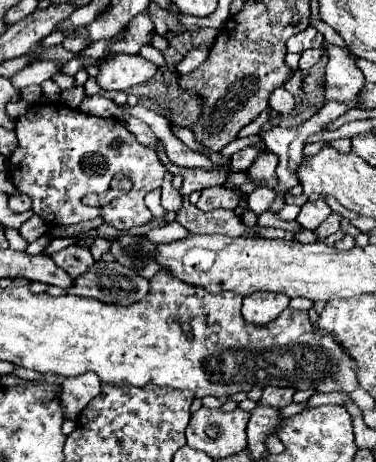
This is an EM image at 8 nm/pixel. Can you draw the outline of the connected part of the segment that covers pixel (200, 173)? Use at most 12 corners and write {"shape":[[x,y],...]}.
{"shape":[[160,141],[156,153],[170,174],[182,176],[179,192],[189,196],[212,184],[224,184],[230,166],[200,170],[178,168]]}

